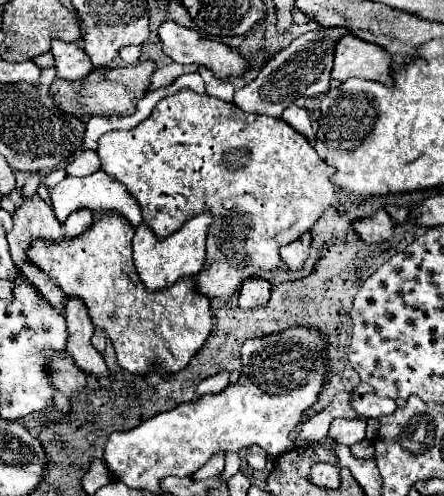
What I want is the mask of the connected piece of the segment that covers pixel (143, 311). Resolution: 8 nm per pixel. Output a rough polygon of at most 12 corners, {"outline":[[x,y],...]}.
{"outline":[[102,213],[26,261],[84,301],[118,365],[184,369],[212,331],[194,277],[146,291]]}

